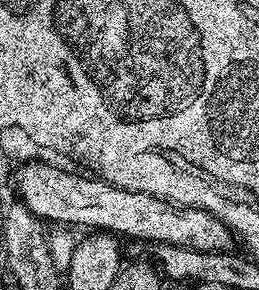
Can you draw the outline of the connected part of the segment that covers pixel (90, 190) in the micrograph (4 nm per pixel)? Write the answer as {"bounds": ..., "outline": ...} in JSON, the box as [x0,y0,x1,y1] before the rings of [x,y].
{"bounds":[16,162,236,253],"outline":[[[26,162],[23,166],[19,165],[16,171],[20,198],[36,217],[50,224],[64,222],[68,226],[90,226],[86,228],[109,232],[123,239],[135,238],[138,242],[176,245],[208,253],[229,251],[236,242],[229,226],[200,208],[176,206],[151,194],[114,186],[97,176],[69,174],[68,171],[61,170],[58,166],[49,166],[46,162]]]}

